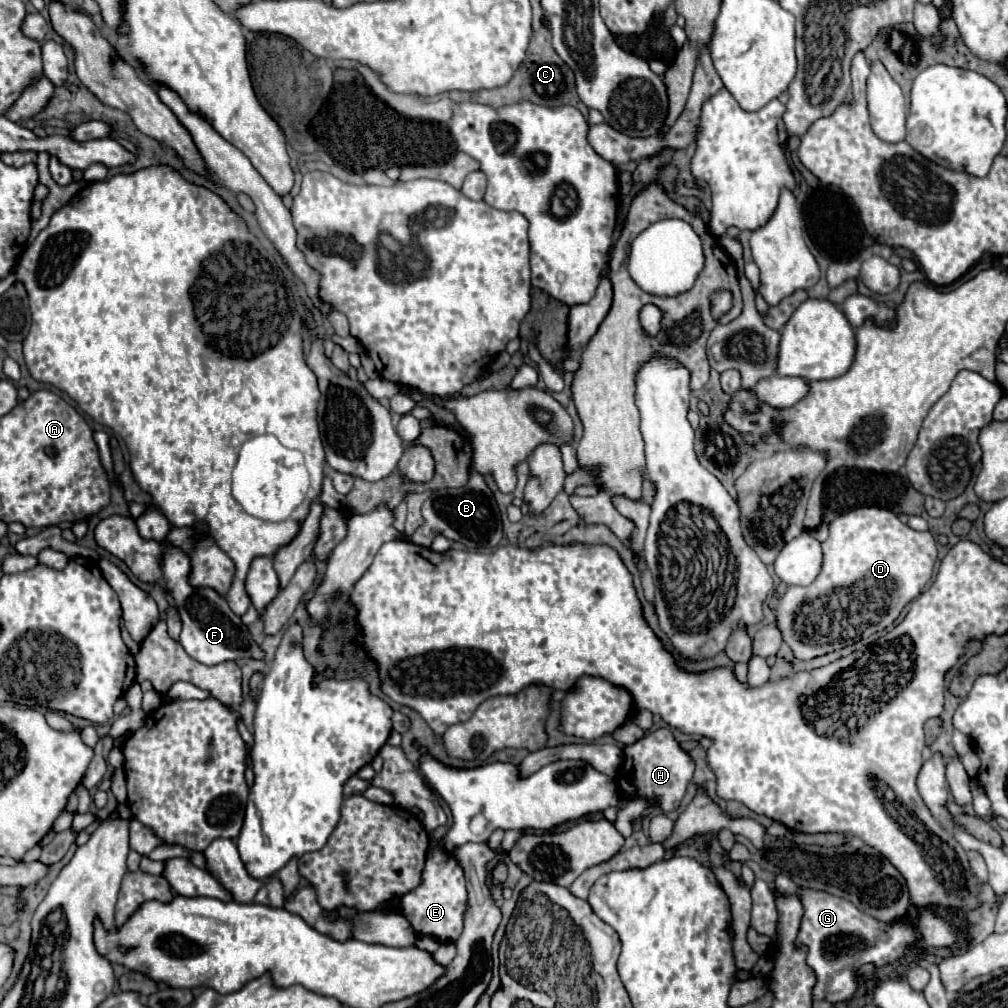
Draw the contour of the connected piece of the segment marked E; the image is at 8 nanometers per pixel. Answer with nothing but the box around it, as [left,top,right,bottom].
[399,838,467,942]

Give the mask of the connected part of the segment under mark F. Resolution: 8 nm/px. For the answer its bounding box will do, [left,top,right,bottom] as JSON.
[163,548,263,664]

